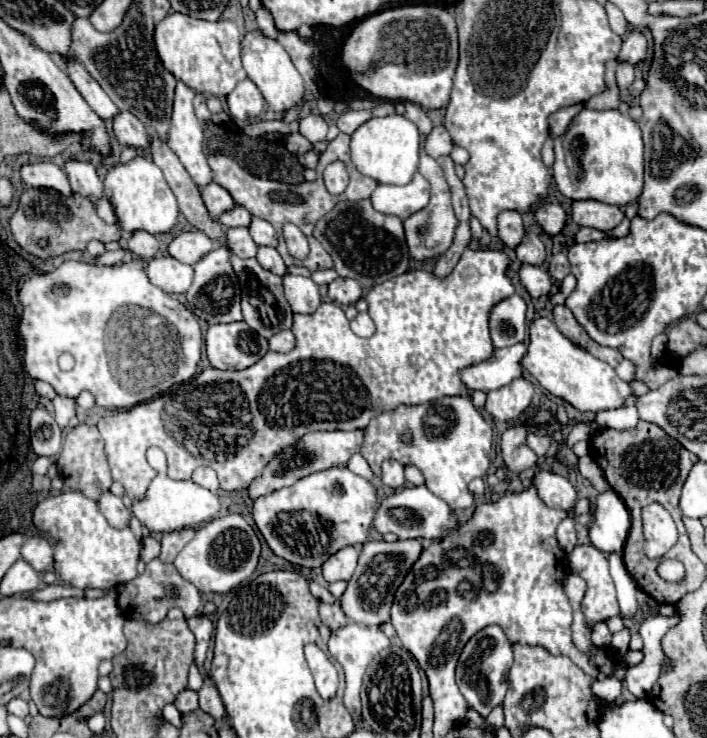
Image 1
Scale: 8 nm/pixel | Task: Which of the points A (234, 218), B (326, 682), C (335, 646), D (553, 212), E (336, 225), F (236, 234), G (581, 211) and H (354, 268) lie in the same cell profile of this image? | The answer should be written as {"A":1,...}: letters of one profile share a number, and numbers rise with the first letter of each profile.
{"A":1,"B":2,"C":3,"D":4,"E":5,"F":6,"G":7,"H":5}

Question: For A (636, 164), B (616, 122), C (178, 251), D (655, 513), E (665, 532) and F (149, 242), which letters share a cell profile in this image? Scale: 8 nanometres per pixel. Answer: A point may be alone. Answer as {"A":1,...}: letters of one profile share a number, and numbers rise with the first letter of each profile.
{"A":1,"B":1,"C":2,"D":3,"E":3,"F":4}

